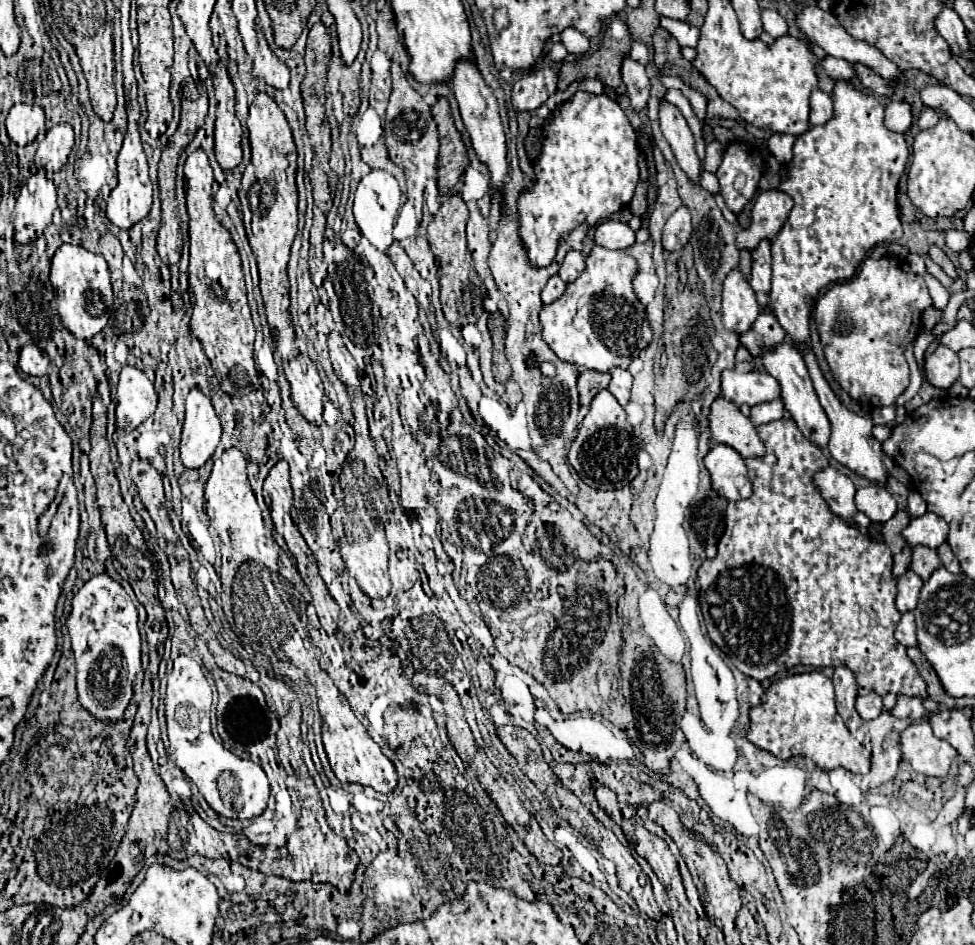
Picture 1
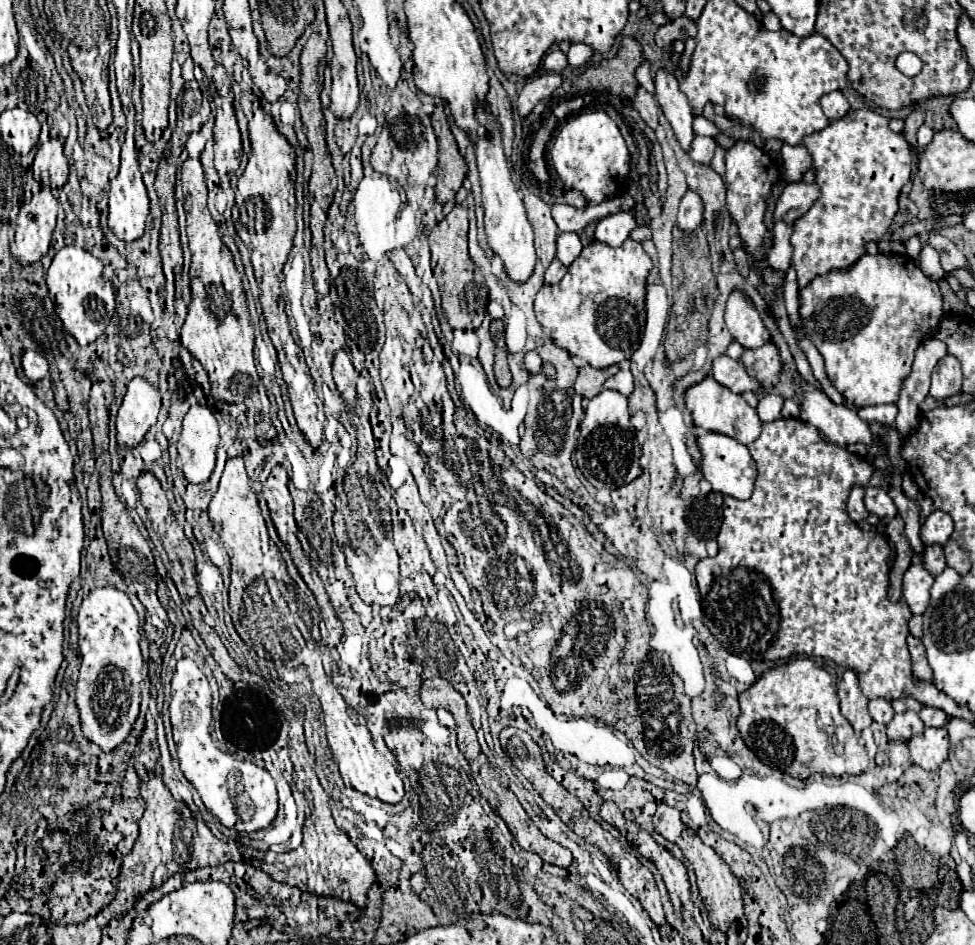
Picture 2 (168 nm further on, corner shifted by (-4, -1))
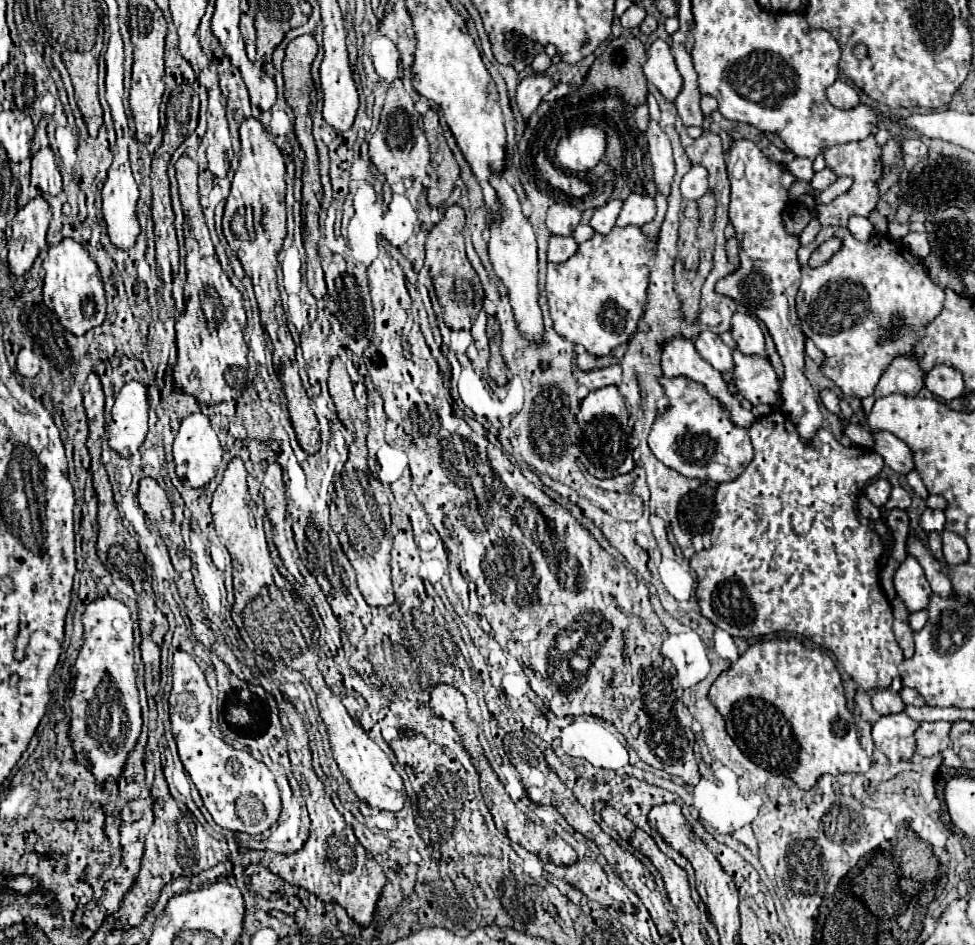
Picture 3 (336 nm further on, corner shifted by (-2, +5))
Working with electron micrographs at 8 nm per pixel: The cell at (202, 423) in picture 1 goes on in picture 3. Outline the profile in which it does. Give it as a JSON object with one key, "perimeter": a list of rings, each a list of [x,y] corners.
{"perimeter":[[[203,412],[189,414],[181,422],[181,428],[173,442],[173,458],[175,458],[177,476],[187,488],[201,488],[213,480],[213,476],[221,464],[221,448],[219,448],[217,434],[211,428],[211,422]]]}

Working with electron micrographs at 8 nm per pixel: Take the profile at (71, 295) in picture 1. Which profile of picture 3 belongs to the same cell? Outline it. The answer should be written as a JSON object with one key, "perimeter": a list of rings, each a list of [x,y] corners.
{"perimeter":[[[65,238],[57,246],[51,246],[43,260],[43,268],[45,268],[43,302],[57,314],[65,330],[69,330],[75,336],[81,336],[87,330],[103,324],[105,306],[107,306],[103,280],[99,276],[95,260],[79,242]]]}

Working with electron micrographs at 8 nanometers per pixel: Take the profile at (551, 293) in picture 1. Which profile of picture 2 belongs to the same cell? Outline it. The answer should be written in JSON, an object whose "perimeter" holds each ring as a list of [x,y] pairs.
{"perimeter":[[[555,258],[555,260],[549,264],[549,268],[547,268],[545,282],[547,282],[547,284],[557,284],[557,280],[561,280],[561,278],[565,276],[565,272],[567,272],[567,266],[563,266],[559,258]]]}

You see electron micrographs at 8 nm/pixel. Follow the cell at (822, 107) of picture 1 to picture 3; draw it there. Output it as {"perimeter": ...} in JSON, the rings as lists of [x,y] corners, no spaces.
{"perimeter":[[[837,80],[835,84],[831,84],[827,88],[827,98],[833,106],[837,106],[841,110],[851,110],[851,108],[859,106],[859,96],[857,96],[855,88],[841,80]]]}

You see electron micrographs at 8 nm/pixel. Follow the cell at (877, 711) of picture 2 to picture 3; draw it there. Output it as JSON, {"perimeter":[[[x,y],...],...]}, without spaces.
{"perimeter":[[[877,690],[873,694],[873,708],[879,714],[895,714],[895,712],[903,712],[905,704],[897,694],[893,694],[889,690]]]}

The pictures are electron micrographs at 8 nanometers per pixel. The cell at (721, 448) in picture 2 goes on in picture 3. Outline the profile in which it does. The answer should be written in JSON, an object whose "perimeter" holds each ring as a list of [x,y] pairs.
{"perimeter":[[[683,376],[661,378],[667,398],[671,400],[669,410],[659,416],[649,434],[651,452],[669,468],[677,470],[687,478],[699,478],[709,484],[731,482],[743,474],[747,462],[755,456],[749,434],[745,428],[731,424],[723,406],[707,394],[703,384],[691,382]]]}

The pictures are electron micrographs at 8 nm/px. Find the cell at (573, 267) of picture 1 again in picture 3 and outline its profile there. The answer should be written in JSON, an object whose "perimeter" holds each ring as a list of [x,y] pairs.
{"perimeter":[[[553,204],[547,212],[547,228],[551,234],[559,236],[573,236],[575,228],[579,226],[581,212],[575,206]]]}

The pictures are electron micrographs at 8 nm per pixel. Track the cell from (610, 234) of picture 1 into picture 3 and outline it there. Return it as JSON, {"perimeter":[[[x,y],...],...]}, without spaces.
{"perimeter":[[[609,200],[605,206],[597,208],[589,226],[599,232],[599,234],[609,234],[611,228],[615,226],[617,218],[619,218],[619,210],[623,208],[623,202],[621,200]]]}

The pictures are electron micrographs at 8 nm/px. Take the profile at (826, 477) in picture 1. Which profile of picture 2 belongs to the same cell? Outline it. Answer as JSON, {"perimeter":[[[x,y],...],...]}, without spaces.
{"perimeter":[[[859,486],[853,488],[853,492],[849,496],[849,502],[847,502],[847,512],[849,512],[853,522],[861,522],[861,520],[865,520],[869,516],[869,512],[867,512],[867,508],[863,504],[863,488],[859,488]]]}

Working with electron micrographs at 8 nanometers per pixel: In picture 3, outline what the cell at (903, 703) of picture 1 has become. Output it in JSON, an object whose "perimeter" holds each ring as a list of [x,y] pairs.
{"perimeter":[[[905,712],[881,716],[879,722],[875,722],[875,726],[873,726],[875,748],[879,748],[889,760],[909,760],[913,756],[913,746],[915,746],[913,732],[917,730],[917,726],[919,726],[919,722],[915,722],[913,718],[909,718]]]}

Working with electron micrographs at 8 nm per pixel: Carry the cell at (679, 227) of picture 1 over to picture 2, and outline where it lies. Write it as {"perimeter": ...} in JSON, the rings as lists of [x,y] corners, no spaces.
{"perimeter":[[[687,190],[685,196],[681,198],[677,224],[681,226],[681,230],[691,232],[691,230],[695,230],[701,224],[701,220],[703,220],[703,202],[701,202],[697,192]]]}

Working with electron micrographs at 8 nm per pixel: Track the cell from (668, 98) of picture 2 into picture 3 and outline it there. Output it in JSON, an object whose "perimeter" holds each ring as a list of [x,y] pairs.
{"perimeter":[[[655,40],[647,54],[649,56],[643,66],[647,82],[653,82],[665,100],[675,102],[679,90],[683,88],[683,78],[679,78],[679,70],[675,66],[675,58],[669,44],[663,40]]]}

